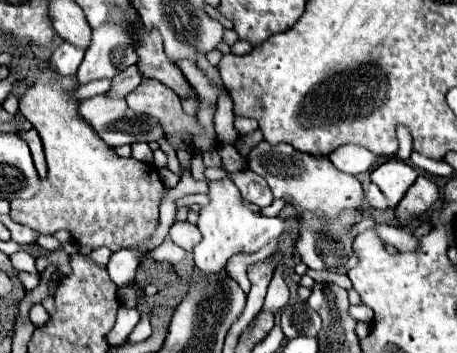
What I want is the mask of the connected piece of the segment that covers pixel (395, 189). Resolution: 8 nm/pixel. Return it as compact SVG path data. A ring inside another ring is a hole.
M393 159L393 161L381 163L371 173L371 181L381 189L381 193L385 195L385 199L389 203L389 207L395 209L399 205L399 201L403 199L405 191L417 179L417 175L419 173L409 163L403 163L399 159Z

